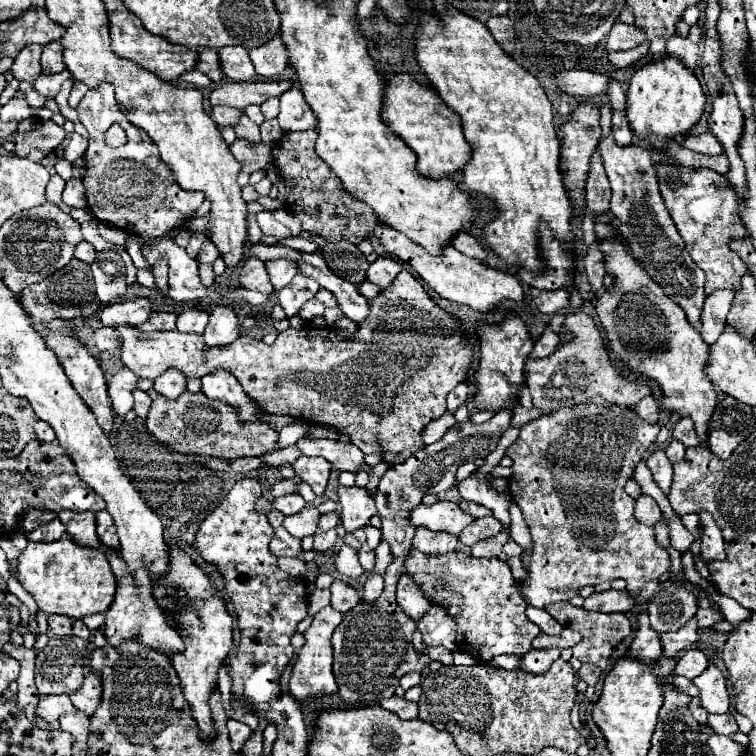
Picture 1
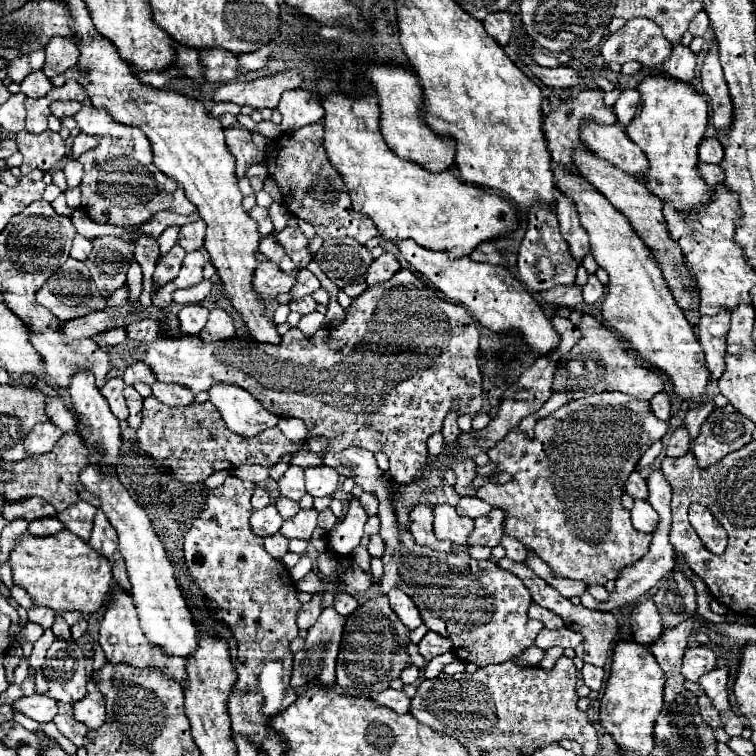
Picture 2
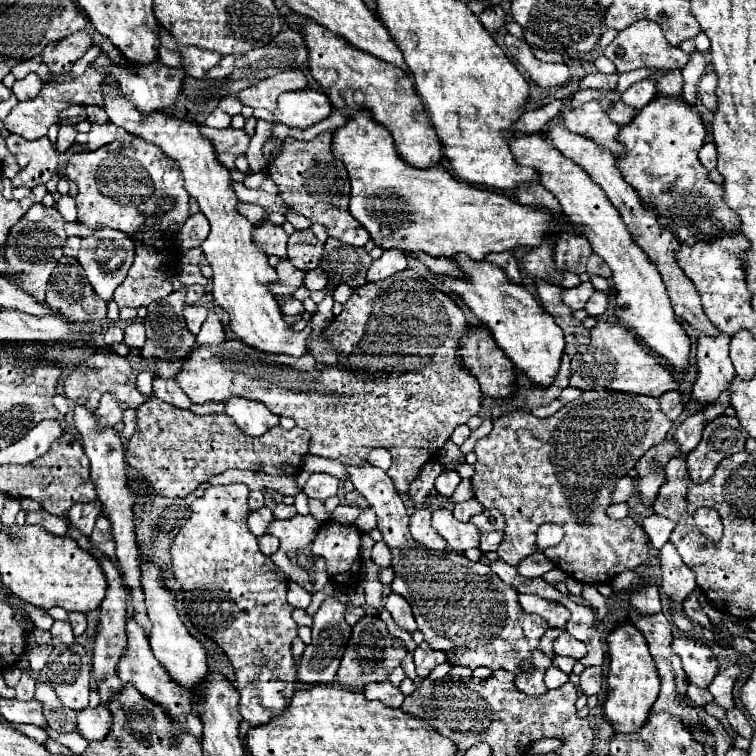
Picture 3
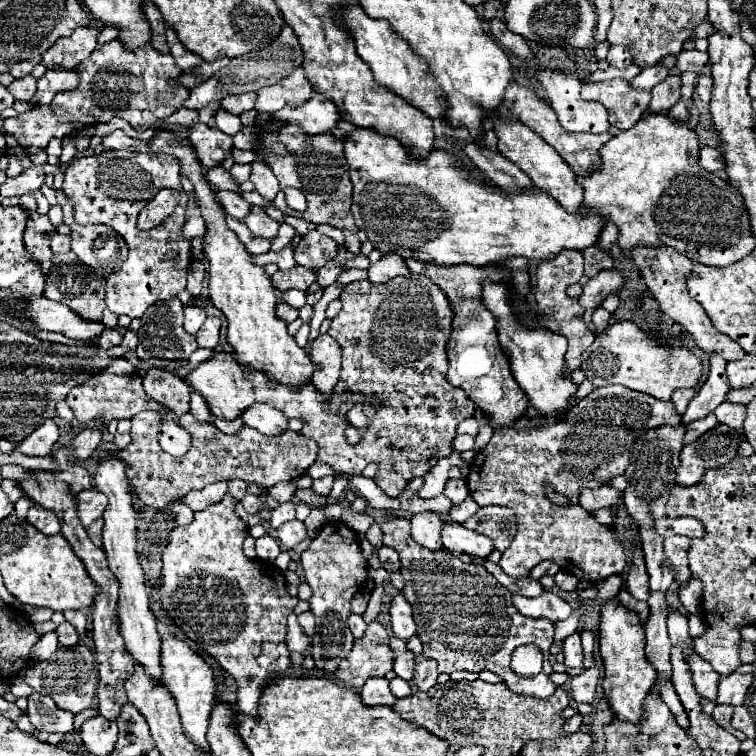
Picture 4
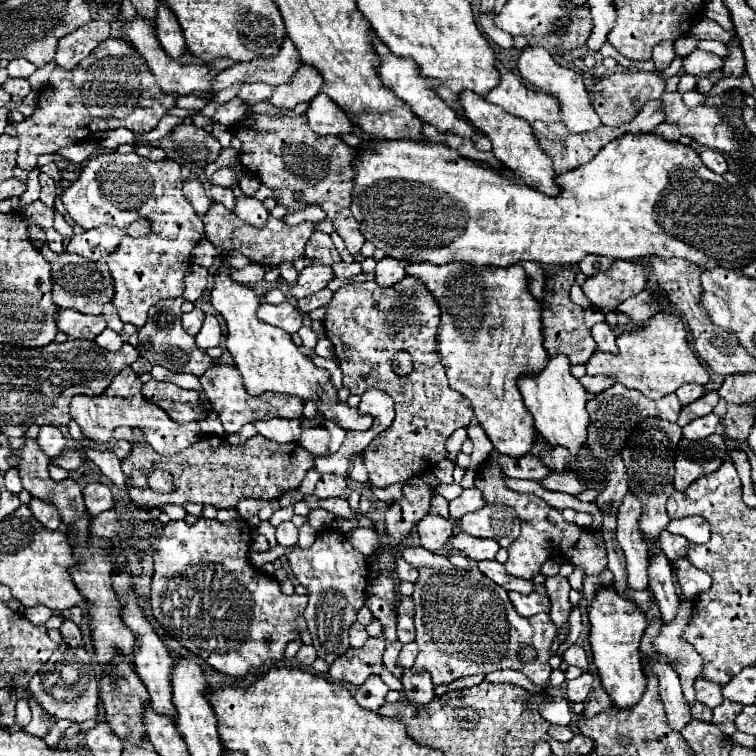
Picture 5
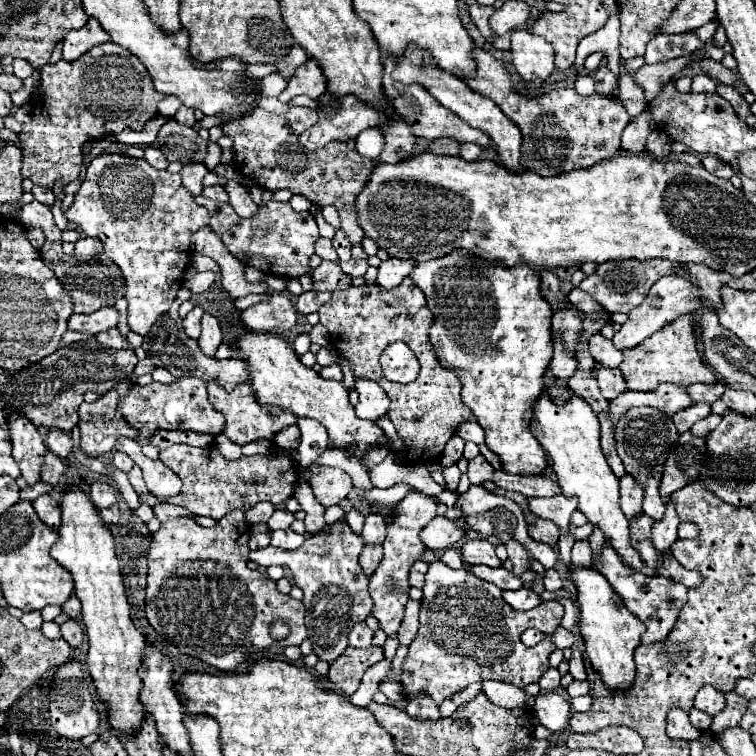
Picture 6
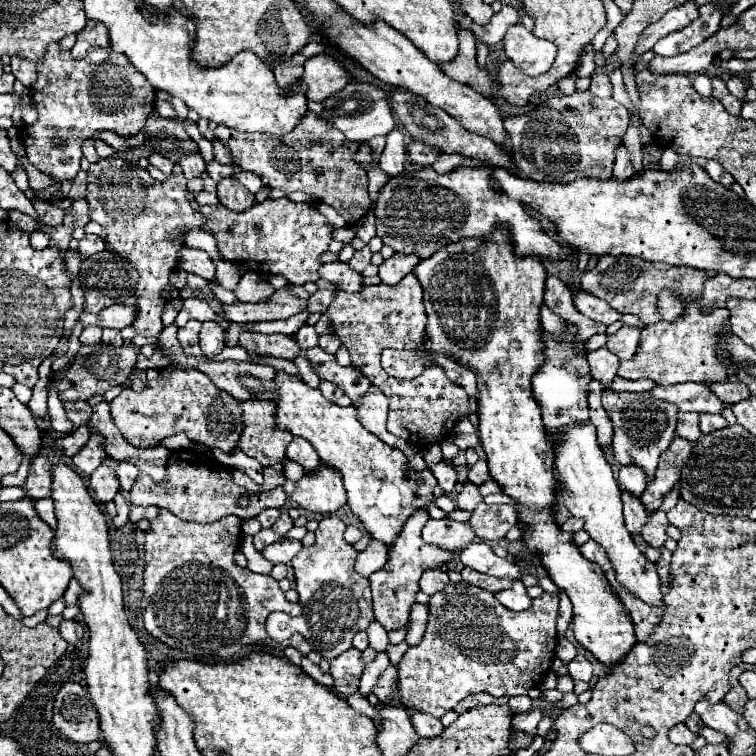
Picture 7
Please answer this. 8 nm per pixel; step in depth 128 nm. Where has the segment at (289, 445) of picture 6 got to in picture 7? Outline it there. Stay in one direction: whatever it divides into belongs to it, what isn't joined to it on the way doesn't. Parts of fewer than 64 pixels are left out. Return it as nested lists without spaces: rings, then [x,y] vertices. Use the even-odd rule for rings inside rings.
[[[294,438],[286,450],[286,458],[300,464],[306,472],[312,472],[312,468],[320,468],[320,458],[316,456],[316,450],[312,448],[312,444],[308,444],[308,440],[304,438]]]

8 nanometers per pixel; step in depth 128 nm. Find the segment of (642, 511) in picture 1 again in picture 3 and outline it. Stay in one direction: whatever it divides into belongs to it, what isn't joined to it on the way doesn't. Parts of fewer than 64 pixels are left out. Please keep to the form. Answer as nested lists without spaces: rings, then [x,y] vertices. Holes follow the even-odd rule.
[[[650,514],[642,520],[642,526],[652,542],[654,548],[662,548],[664,542],[668,542],[672,530],[676,528],[676,522],[670,520],[670,518],[664,518],[664,516],[658,516],[658,514]]]

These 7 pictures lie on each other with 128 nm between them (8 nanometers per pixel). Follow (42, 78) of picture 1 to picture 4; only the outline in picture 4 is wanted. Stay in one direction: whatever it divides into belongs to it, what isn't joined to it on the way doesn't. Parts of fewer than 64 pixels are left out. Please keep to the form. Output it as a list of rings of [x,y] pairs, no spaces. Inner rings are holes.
[[[24,76],[20,80],[14,80],[10,86],[8,86],[8,92],[16,98],[16,100],[24,100],[24,102],[30,102],[34,92],[36,92],[36,78],[34,76]]]

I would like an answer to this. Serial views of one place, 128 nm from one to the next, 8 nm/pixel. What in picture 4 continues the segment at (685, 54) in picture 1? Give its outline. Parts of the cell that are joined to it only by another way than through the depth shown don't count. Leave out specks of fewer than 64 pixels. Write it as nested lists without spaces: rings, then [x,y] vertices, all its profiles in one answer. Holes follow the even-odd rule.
[[[668,76],[656,88],[652,88],[652,102],[648,104],[650,114],[666,114],[680,98],[680,76]]]

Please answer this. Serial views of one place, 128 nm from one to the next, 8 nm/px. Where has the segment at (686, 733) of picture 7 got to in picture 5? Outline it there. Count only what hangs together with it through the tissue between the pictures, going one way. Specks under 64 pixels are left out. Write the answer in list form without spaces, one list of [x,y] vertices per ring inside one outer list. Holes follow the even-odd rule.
[[[652,664],[652,672],[656,672],[660,680],[660,696],[664,702],[668,726],[676,732],[680,732],[690,718],[690,708],[688,702],[684,700],[680,680],[670,664]]]

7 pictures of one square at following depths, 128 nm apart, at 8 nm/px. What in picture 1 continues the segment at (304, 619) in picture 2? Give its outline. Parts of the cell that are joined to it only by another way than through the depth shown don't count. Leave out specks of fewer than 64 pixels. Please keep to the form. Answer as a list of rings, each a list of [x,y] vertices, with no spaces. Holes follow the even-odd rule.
[[[314,590],[308,598],[308,616],[314,616],[330,604],[330,590]]]

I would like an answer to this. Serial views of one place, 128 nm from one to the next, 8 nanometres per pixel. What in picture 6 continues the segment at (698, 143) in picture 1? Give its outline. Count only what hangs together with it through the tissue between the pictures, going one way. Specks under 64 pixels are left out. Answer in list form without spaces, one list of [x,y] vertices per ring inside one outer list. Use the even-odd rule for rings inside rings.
[[[704,156],[702,164],[710,174],[714,174],[718,178],[726,178],[728,180],[734,174],[734,170],[728,164],[724,164],[720,158],[716,158],[716,156]]]

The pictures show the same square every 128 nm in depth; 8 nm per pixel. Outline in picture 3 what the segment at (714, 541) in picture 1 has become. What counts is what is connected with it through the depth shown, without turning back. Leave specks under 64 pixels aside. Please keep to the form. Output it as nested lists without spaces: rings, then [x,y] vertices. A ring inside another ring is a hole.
[[[700,508],[696,512],[696,526],[712,540],[720,540],[722,538],[722,520],[710,508]]]

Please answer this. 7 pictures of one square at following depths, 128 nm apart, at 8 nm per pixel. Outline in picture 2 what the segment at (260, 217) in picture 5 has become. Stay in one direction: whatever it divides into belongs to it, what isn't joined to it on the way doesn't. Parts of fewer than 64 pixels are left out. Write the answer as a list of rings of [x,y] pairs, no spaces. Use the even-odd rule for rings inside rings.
[[[272,232],[270,236],[264,236],[264,238],[262,238],[262,242],[260,242],[260,252],[262,252],[268,260],[276,262],[284,272],[292,272],[292,270],[296,268],[296,266],[292,264],[290,256],[284,252],[284,248],[280,248],[274,232]]]

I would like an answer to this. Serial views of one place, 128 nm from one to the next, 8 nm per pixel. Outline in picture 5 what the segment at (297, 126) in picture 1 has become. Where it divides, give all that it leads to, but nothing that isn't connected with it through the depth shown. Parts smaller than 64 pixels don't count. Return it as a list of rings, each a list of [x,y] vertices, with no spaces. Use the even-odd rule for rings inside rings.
[[[322,92],[310,102],[306,118],[308,118],[310,128],[318,136],[328,136],[328,134],[342,136],[342,134],[350,134],[354,130],[354,124],[346,116],[346,112]]]

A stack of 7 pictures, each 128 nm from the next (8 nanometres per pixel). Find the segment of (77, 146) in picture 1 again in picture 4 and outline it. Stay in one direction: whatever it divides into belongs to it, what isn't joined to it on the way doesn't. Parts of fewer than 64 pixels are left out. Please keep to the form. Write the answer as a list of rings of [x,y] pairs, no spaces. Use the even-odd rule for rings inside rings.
[[[114,130],[112,134],[104,136],[102,138],[102,144],[104,148],[122,148],[122,150],[136,150],[136,152],[150,152],[150,146],[144,142],[144,140],[134,140],[134,138],[128,138],[122,130]]]

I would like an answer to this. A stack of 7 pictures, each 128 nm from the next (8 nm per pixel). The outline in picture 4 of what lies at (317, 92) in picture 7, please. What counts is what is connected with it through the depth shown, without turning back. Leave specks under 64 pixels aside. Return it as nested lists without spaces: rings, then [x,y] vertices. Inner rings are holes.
[[[296,68],[290,76],[286,76],[278,84],[266,86],[266,88],[262,88],[258,92],[256,110],[272,114],[272,112],[276,112],[276,110],[280,110],[284,106],[298,108],[300,104],[310,100],[312,92],[314,92],[314,88],[308,82],[308,78],[304,76],[304,70]]]

